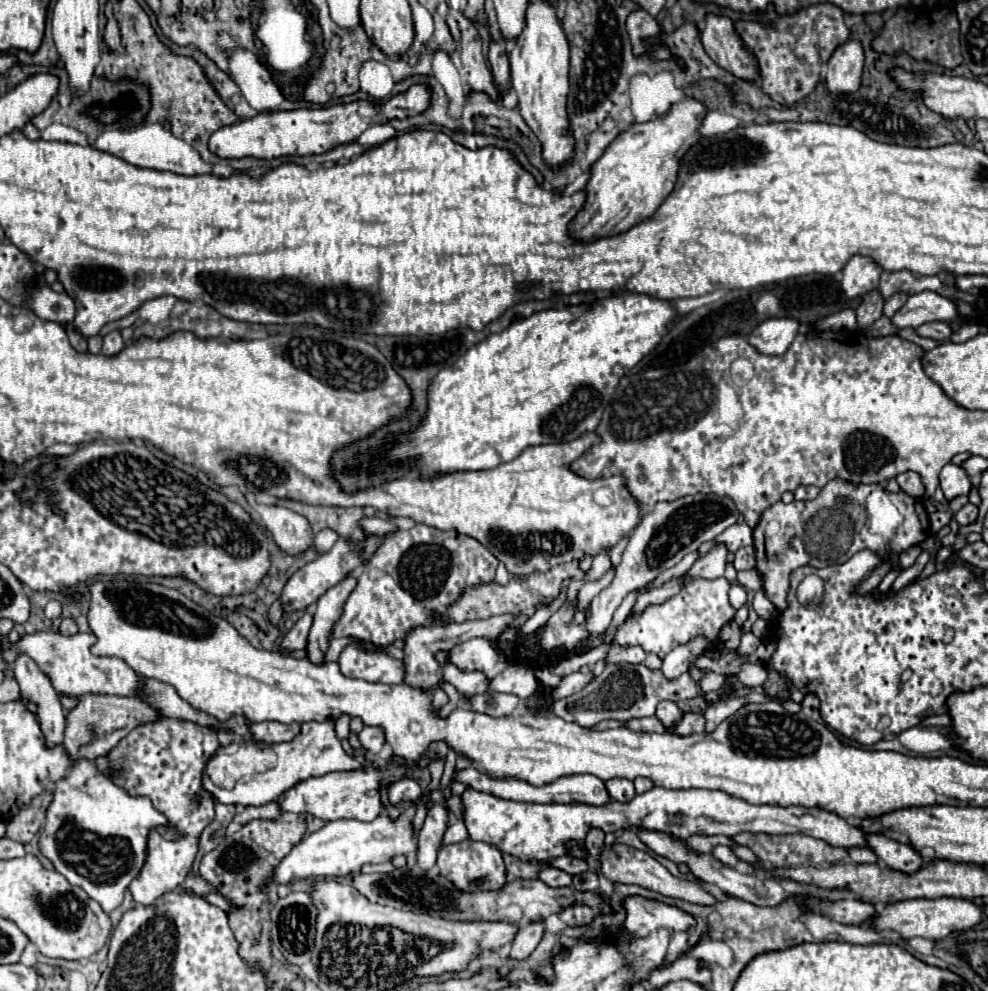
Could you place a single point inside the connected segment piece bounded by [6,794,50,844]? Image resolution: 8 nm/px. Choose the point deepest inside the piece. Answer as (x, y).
(23, 827)

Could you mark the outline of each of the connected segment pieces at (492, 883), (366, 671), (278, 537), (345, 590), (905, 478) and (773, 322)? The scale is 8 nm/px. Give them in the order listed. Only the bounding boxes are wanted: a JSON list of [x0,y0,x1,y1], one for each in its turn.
[[436,840,506,892],[340,644,402,684],[246,494,314,554],[306,576,356,664],[896,472,926,500],[748,318,800,354]]

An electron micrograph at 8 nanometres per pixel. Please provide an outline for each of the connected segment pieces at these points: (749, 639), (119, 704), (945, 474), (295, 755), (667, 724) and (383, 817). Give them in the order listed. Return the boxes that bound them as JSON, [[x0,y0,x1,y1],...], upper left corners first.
[[736,632,760,656],[64,694,160,760],[940,462,972,500],[204,718,362,806],[656,700,682,730],[272,808,418,884]]

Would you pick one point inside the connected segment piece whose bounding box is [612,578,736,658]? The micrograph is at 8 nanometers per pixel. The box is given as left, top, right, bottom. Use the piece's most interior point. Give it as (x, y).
(701, 608)

